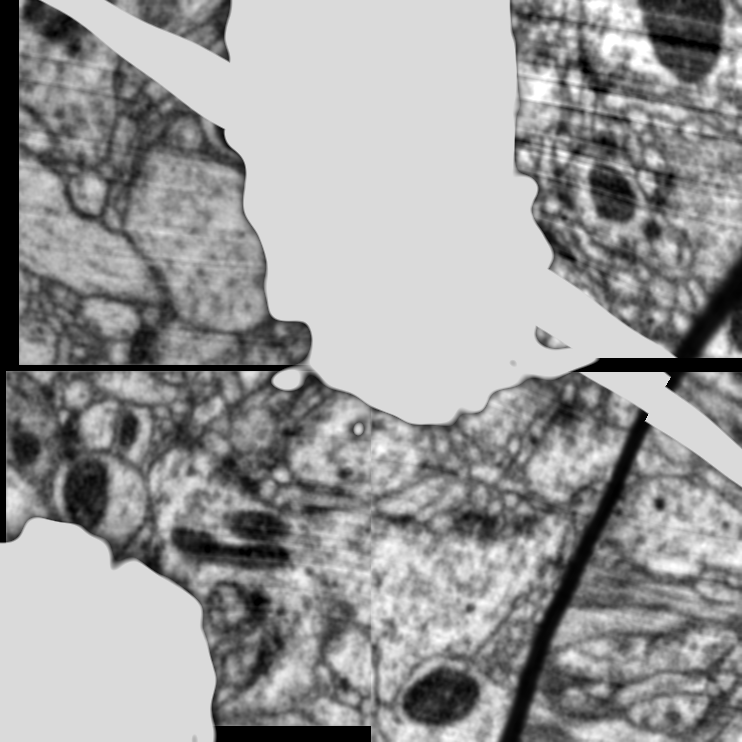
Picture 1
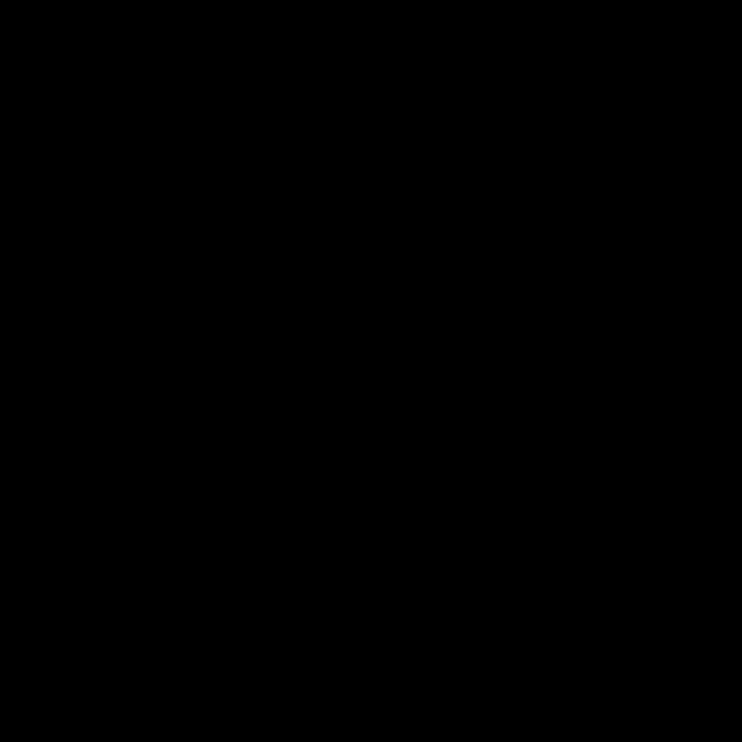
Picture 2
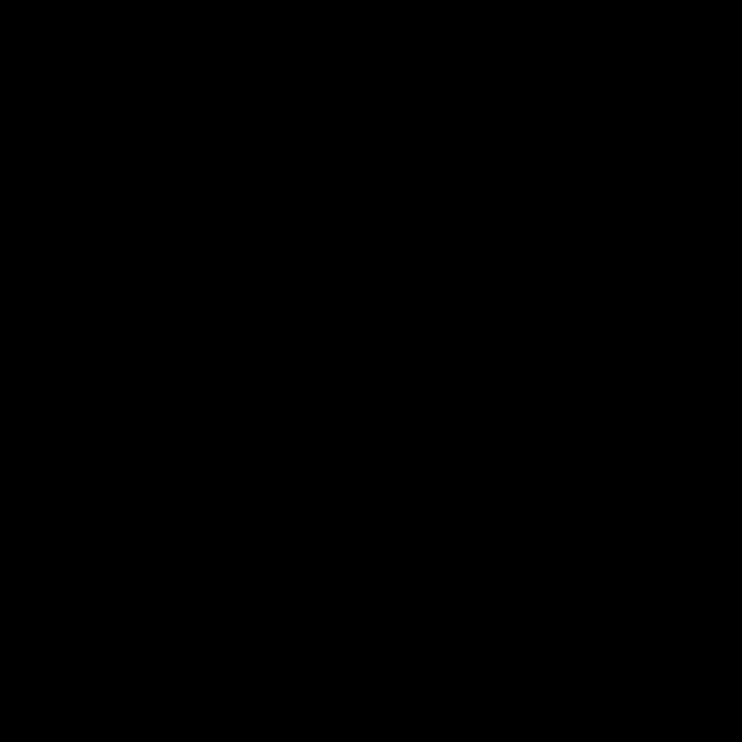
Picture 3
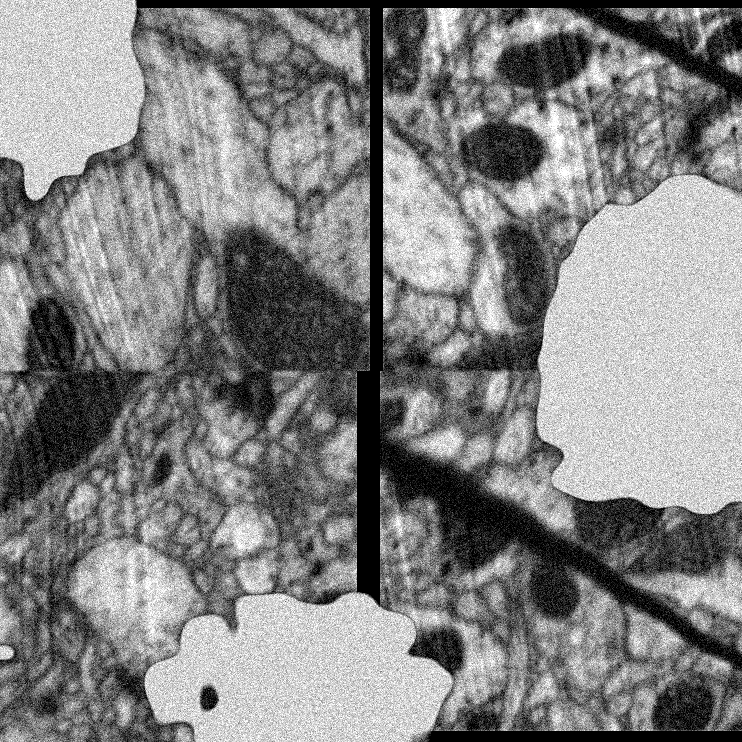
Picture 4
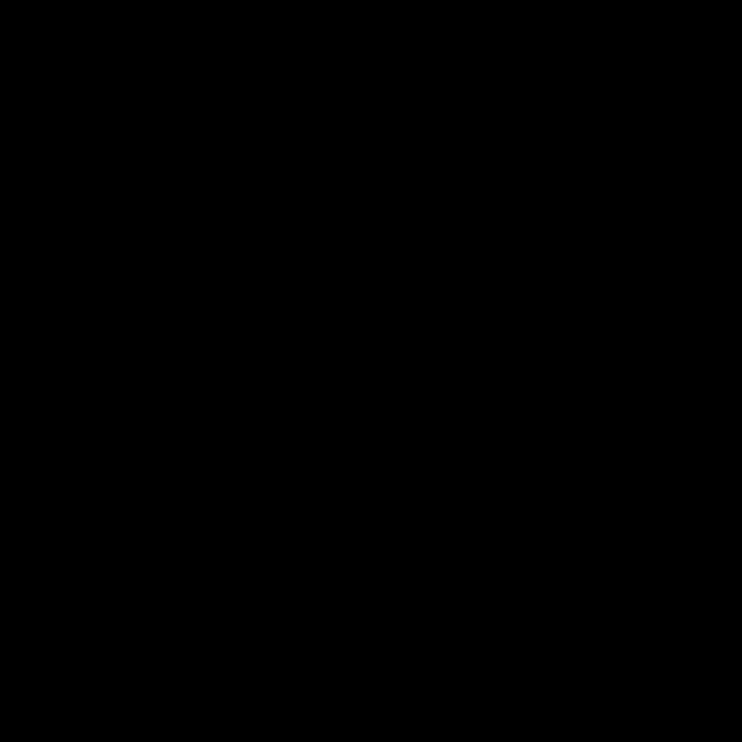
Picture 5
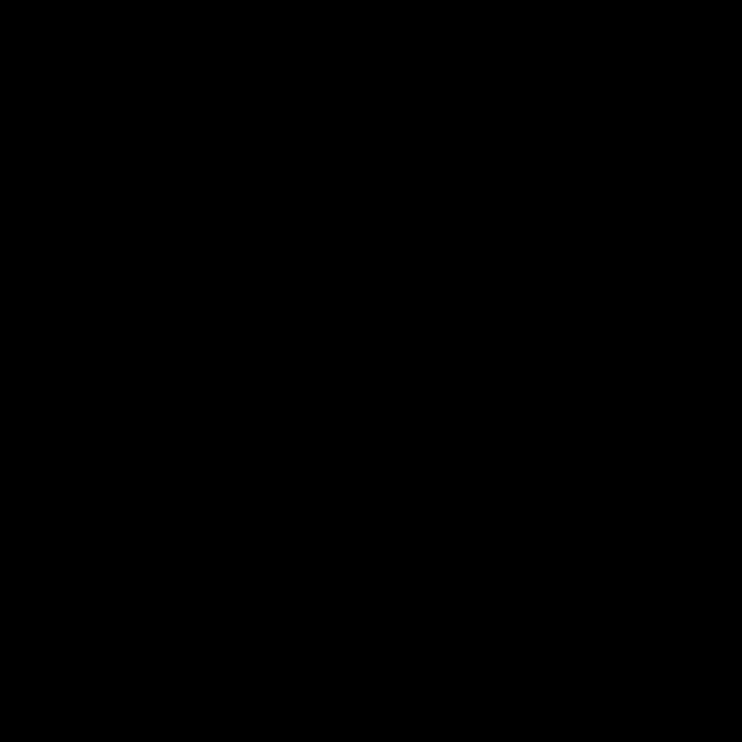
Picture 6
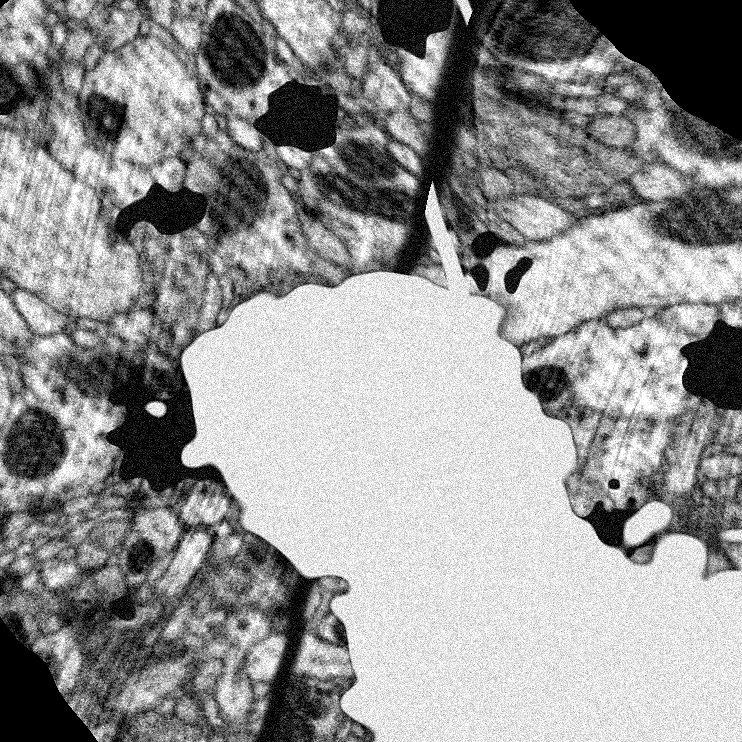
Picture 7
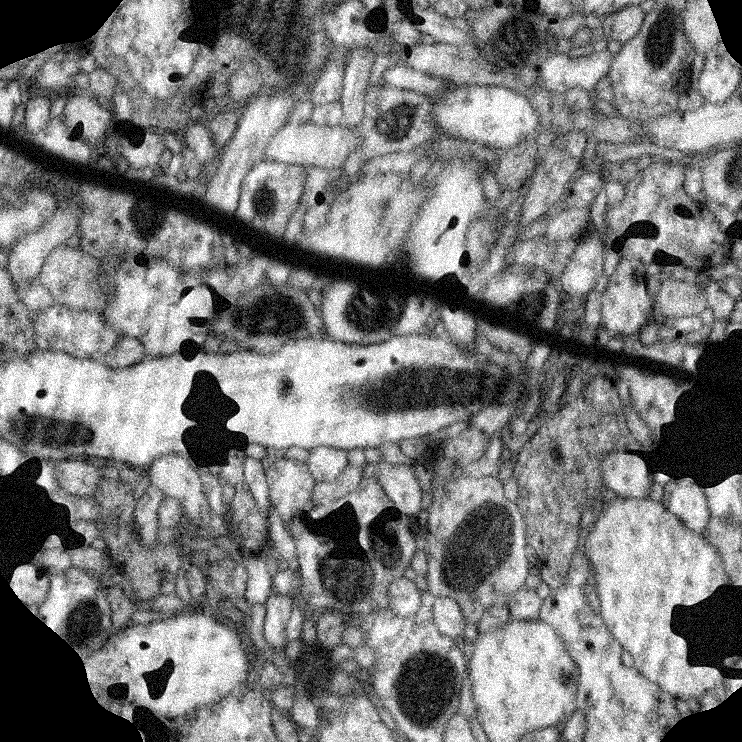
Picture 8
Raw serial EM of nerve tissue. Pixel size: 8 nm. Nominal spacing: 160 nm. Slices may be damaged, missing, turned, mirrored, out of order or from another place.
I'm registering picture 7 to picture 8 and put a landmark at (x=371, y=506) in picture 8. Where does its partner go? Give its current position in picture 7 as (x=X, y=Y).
(x=366, y=233)

